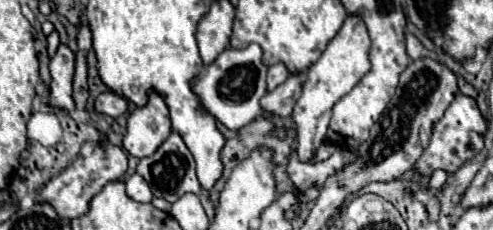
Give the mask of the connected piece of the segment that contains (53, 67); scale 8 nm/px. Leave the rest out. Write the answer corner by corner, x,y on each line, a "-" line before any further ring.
60,44
56,54
50,60
50,104
58,106
66,112
74,110
74,100
72,100
72,78
74,78
74,52
66,46

